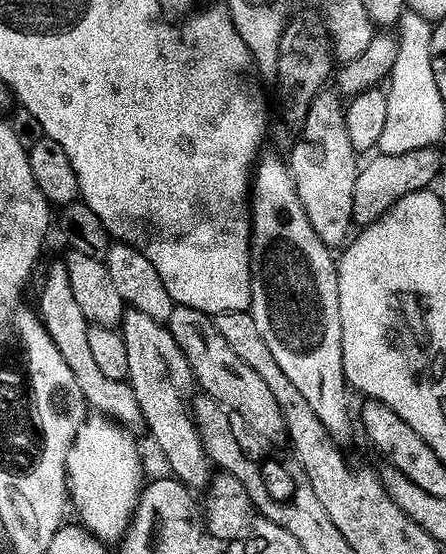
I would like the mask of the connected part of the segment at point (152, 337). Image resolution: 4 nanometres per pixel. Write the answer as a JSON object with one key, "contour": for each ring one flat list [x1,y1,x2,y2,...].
{"contour":[[127,308,120,320,120,332,128,347,129,384,138,395,145,426,150,427,153,444,162,449,165,464,191,490,202,491,210,484,212,464,206,457,191,406,182,398,178,381,188,366,182,349,174,342,170,330,161,321,154,321,139,309]]}

